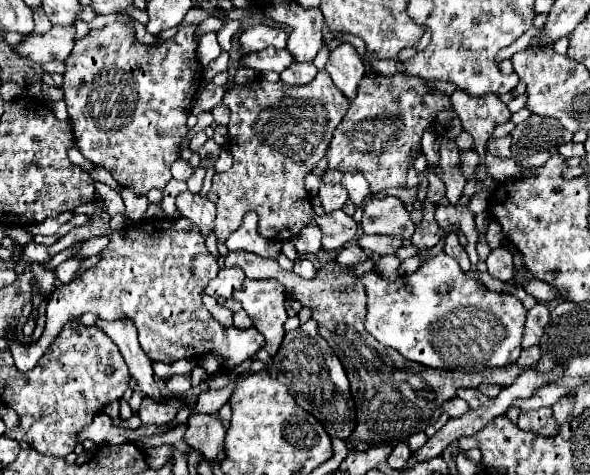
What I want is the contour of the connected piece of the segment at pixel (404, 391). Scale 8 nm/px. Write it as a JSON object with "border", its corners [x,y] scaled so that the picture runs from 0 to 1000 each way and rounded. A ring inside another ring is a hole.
{"border":[[[395,528],[395,533],[388,533],[388,541],[381,545],[381,562],[408,562],[422,587],[459,587],[459,583],[463,583],[463,587],[469,587],[469,592],[483,604],[483,613],[486,613],[486,617],[493,617],[493,621],[497,621],[497,629],[500,629],[500,634],[507,634],[514,646],[524,646],[524,651],[531,655],[531,672],[537,676],[541,705],[544,705],[544,709],[558,722],[558,731],[564,735],[564,743],[578,756],[578,764],[581,764],[581,773],[585,773],[585,781],[588,781],[588,794],[592,794],[592,802],[595,802],[595,832],[598,832],[598,840],[602,840],[602,857],[605,857],[605,895],[602,895],[602,907],[598,907],[598,916],[595,916],[592,924],[608,924],[608,928],[653,928],[653,933],[690,928],[697,916],[720,907],[727,895],[734,895],[734,891],[744,882],[744,874],[747,874],[747,853],[751,853],[758,840],[771,836],[771,823],[775,823],[775,819],[781,819],[781,815],[808,815],[812,806],[863,813],[890,777],[907,775],[907,768],[903,768],[903,773],[886,773],[886,768],[880,768],[880,764],[873,762],[864,771],[842,775],[839,781],[798,785],[798,789],[795,789],[795,785],[768,785],[768,781],[744,781],[744,777],[731,777],[731,773],[710,773],[710,764],[690,764],[690,756],[683,756],[673,739],[663,739],[659,731],[649,731],[649,726],[646,726],[646,722],[642,722],[642,718],[639,718],[629,701],[622,701],[622,697],[619,697],[619,688],[615,688],[615,680],[619,680],[619,613],[615,613],[615,596],[612,596],[612,592],[598,579],[595,562],[588,562],[588,558],[575,558],[575,554],[568,554],[568,549],[551,554],[551,558],[547,558],[547,566],[541,566],[541,571],[537,571],[537,583],[534,583],[534,587],[527,587],[527,592],[503,583],[497,571],[483,571],[483,566],[476,566],[476,562],[473,562],[473,554],[469,554],[469,549],[463,549],[463,545],[446,545],[446,541],[432,537],[432,533],[419,533],[419,528]]]}

